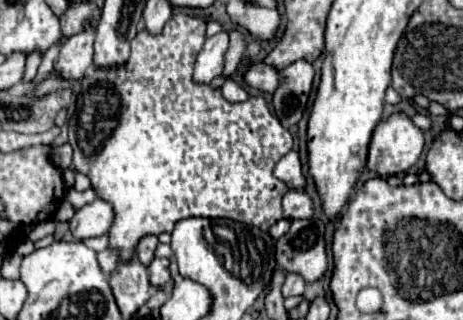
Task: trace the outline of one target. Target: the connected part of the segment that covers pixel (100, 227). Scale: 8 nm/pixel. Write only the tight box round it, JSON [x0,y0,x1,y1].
[69,198,113,240]

